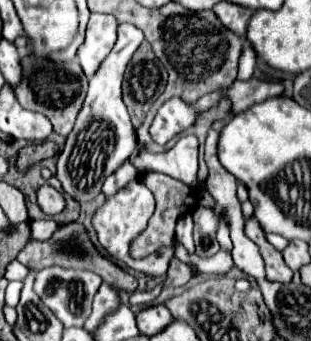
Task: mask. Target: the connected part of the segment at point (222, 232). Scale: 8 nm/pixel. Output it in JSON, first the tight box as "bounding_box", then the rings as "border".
{"bounding_box":[216,215,232,249],"border":[[[220,215],[220,223],[218,223],[218,231],[216,231],[216,239],[218,239],[220,247],[224,247],[224,249],[232,249],[232,241],[230,241],[230,235],[228,235],[228,223],[224,221],[222,215]]]}

